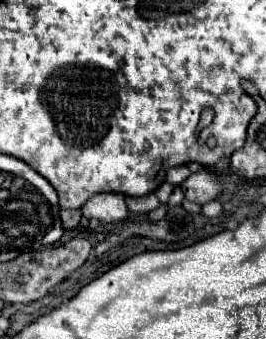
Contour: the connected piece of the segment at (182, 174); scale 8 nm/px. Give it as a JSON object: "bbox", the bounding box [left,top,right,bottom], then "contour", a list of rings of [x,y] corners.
{"bbox":[166,164,190,186],"contour":[[[182,164],[182,166],[174,166],[172,170],[168,170],[166,180],[168,180],[172,186],[180,186],[188,176],[190,176],[190,170]]]}

